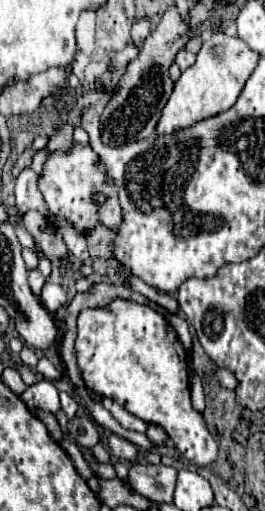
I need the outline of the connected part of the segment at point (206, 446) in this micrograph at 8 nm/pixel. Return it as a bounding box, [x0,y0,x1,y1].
[77,298,217,466]

